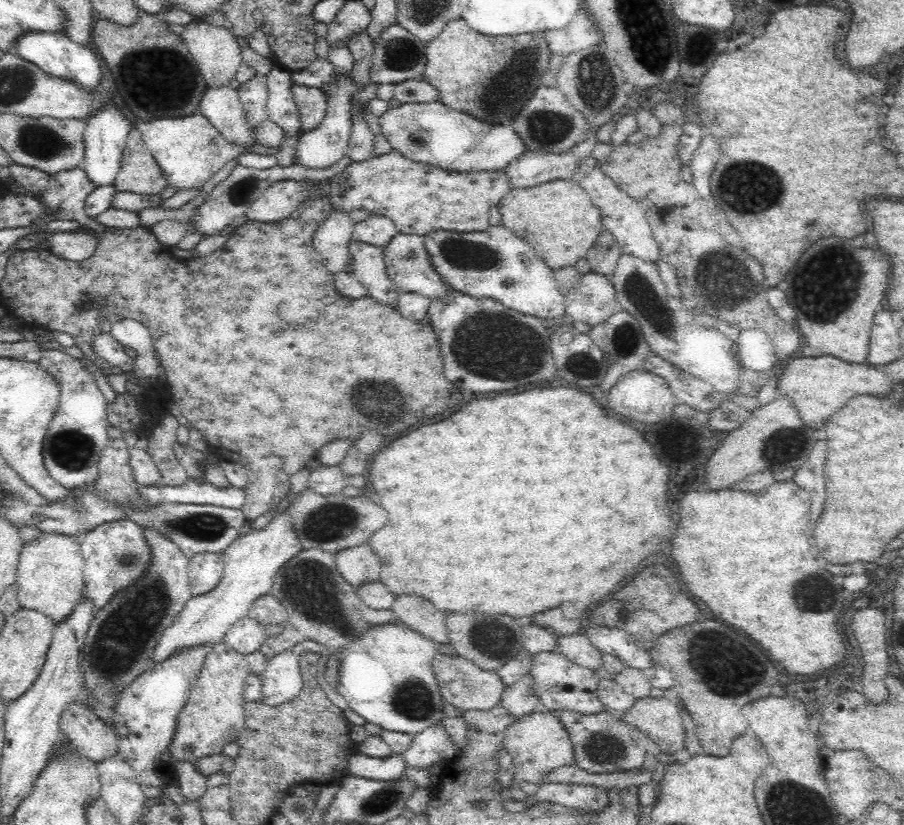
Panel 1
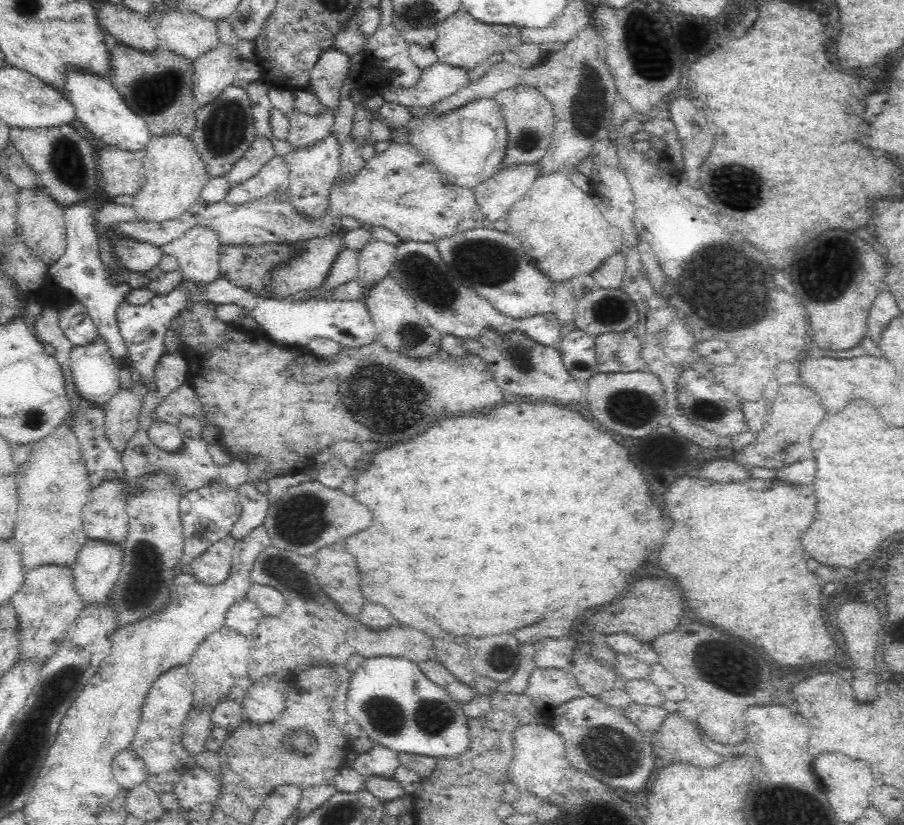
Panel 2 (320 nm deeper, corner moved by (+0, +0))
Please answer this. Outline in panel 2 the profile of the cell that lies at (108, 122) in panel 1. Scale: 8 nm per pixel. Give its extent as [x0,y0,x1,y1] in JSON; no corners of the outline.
[47,201,132,368]

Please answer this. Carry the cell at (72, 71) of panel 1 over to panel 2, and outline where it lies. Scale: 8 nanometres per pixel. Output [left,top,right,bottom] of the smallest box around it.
[65,67,150,152]

